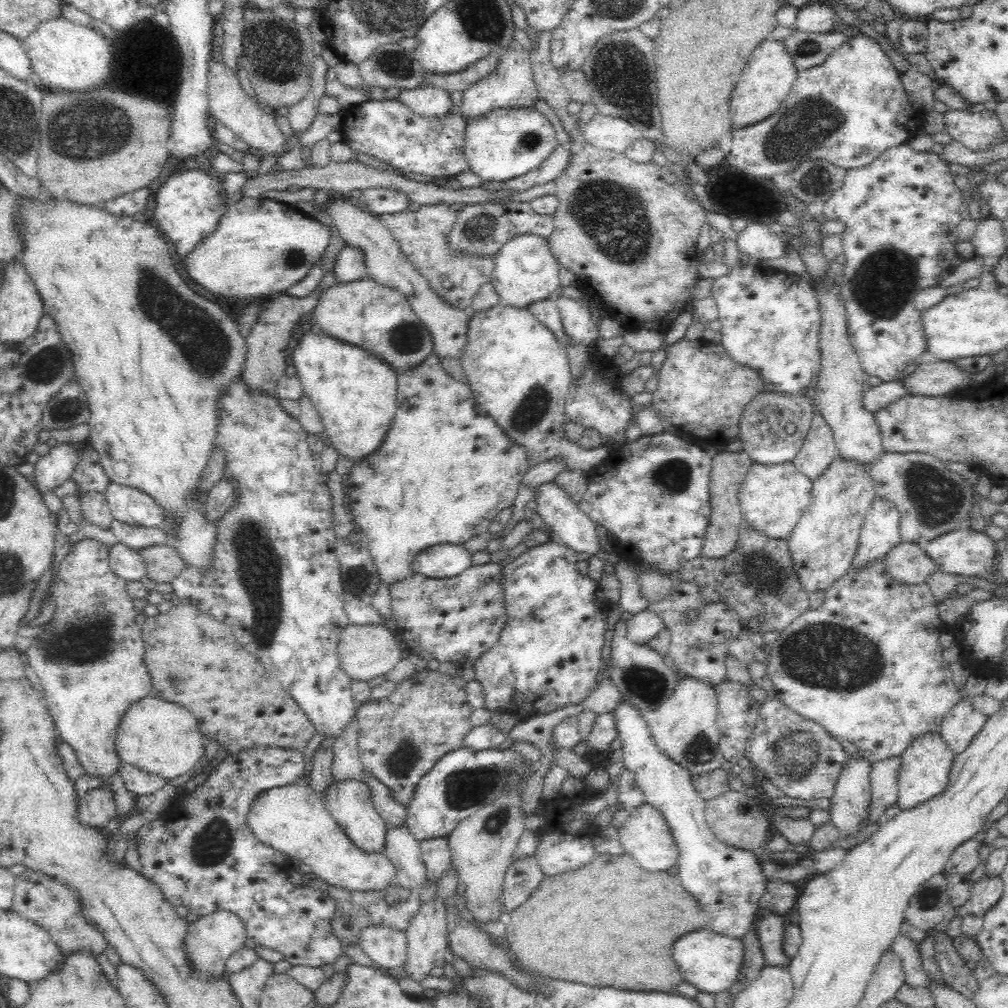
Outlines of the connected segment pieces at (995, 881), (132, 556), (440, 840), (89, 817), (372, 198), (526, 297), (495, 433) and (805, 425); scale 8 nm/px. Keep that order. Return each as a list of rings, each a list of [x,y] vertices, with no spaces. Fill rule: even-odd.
[[[985,874],[978,881],[971,884],[971,893],[964,902],[967,912],[982,917],[986,910],[990,910],[998,898],[1002,896],[1003,880],[1001,875],[989,876]]]
[[[115,540],[109,544],[108,556],[112,572],[125,581],[146,577],[146,565],[137,550]]]
[[[447,837],[430,838],[419,841],[426,863],[426,878],[429,882],[438,880],[451,866],[451,852]]]
[[[98,787],[86,791],[77,800],[76,819],[88,827],[100,827],[116,814],[115,794]]]
[[[389,188],[364,189],[359,196],[372,212],[380,215],[405,211],[411,202],[404,193]]]
[[[526,233],[507,240],[493,257],[495,267],[491,283],[495,286],[499,302],[516,308],[527,308],[532,302],[550,298],[560,286],[558,274],[561,265],[552,255],[547,238]]]
[[[436,353],[428,354],[420,364],[412,366],[406,372],[399,373],[397,378],[397,409],[382,444],[376,448],[372,455],[366,456],[364,460],[356,461],[344,479],[348,497],[348,512],[356,523],[356,529],[368,539],[370,555],[372,555],[374,566],[378,571],[380,582],[394,586],[394,584],[406,577],[411,577],[414,574],[411,567],[412,561],[418,553],[428,547],[437,544],[464,545],[464,542],[472,537],[484,533],[489,534],[489,528],[494,522],[494,518],[501,510],[512,506],[515,502],[524,474],[526,474],[530,466],[531,463],[528,461],[526,449],[521,444],[514,442],[509,436],[506,436],[506,433],[496,424],[496,421],[488,416],[483,408],[479,407],[470,387],[456,381],[442,367],[442,362]]]
[[[764,391],[746,406],[739,424],[739,440],[753,463],[774,465],[793,462],[804,444],[814,416],[813,401],[802,395]]]

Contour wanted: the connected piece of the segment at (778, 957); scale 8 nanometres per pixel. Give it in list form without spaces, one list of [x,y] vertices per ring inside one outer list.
[[[758,910],[753,919],[753,928],[757,933],[766,965],[788,967],[791,962],[783,950],[786,916],[775,912]]]

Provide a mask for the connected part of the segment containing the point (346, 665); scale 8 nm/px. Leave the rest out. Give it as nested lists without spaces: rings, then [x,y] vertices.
[[[350,623],[342,630],[337,644],[337,655],[343,671],[352,680],[363,680],[364,682],[390,672],[406,654],[407,652],[397,643],[395,632],[382,624],[357,625]]]

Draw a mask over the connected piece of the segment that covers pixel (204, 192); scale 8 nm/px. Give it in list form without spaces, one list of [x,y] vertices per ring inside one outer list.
[[[197,169],[172,174],[166,182],[156,184],[160,188],[156,190],[154,221],[166,238],[176,246],[178,256],[186,257],[202,238],[210,236],[216,230],[220,216],[227,209],[224,205],[227,198],[220,195],[224,190],[221,180],[222,177],[217,178],[211,172]]]

